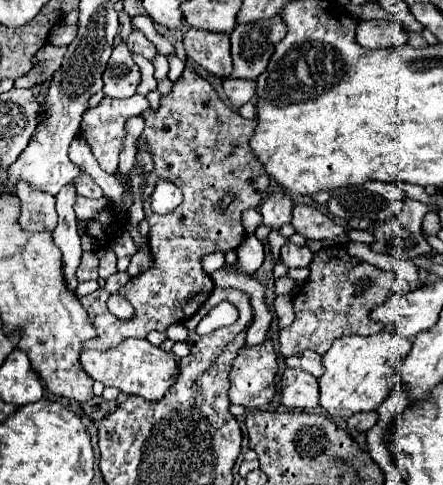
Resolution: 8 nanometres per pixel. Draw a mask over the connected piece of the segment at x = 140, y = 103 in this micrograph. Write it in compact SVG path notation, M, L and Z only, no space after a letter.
M135 93L133 97L127 97L125 99L105 97L97 107L91 107L91 109L87 109L87 111L83 113L81 137L89 143L93 155L95 155L95 159L99 161L99 165L101 165L103 171L107 171L107 173L115 173L115 171L117 171L121 141L123 141L123 137L125 137L125 121L127 121L131 115L141 115L147 107L149 107L147 97Z

